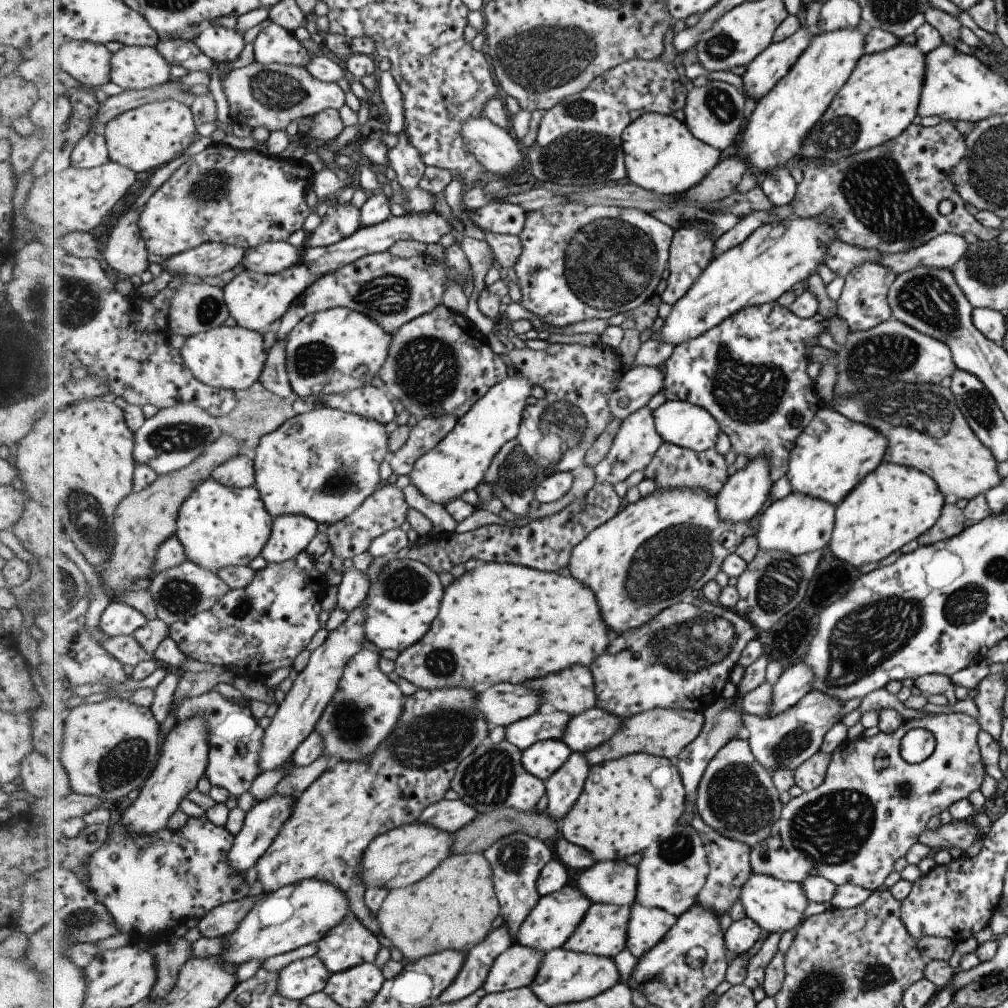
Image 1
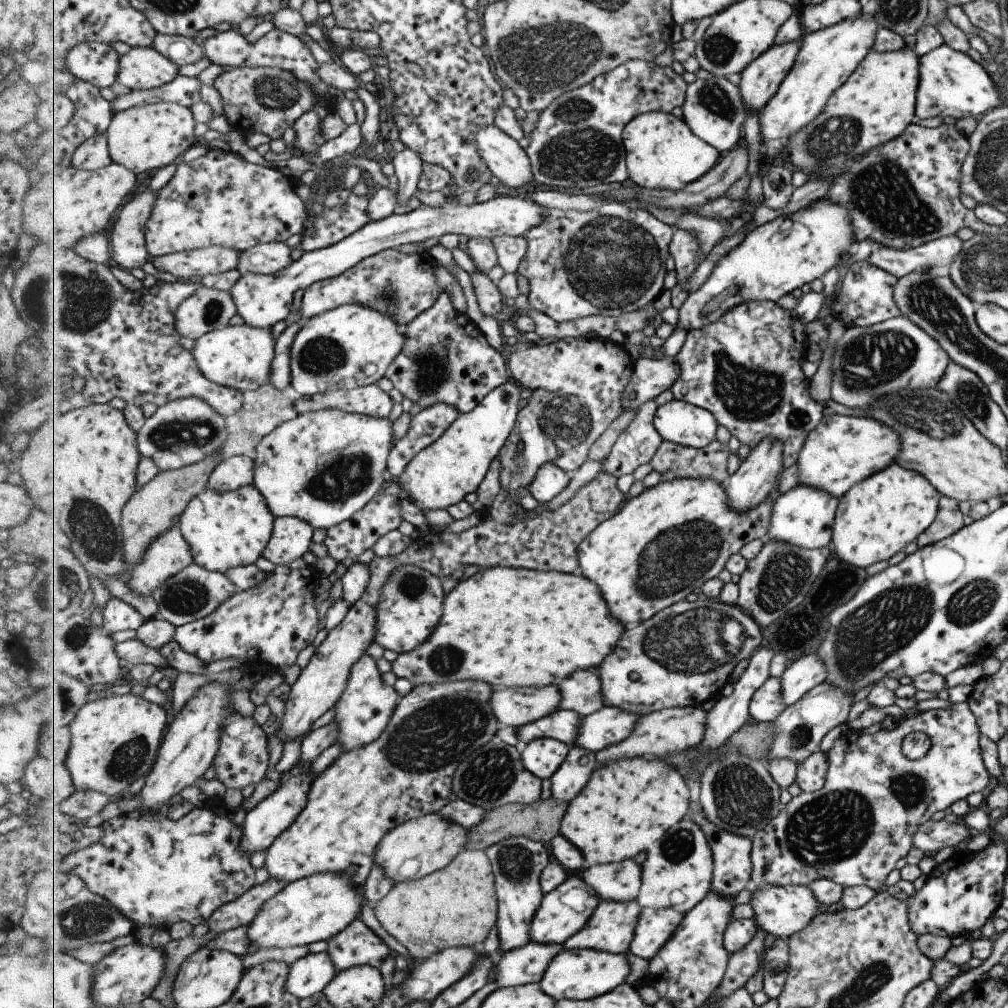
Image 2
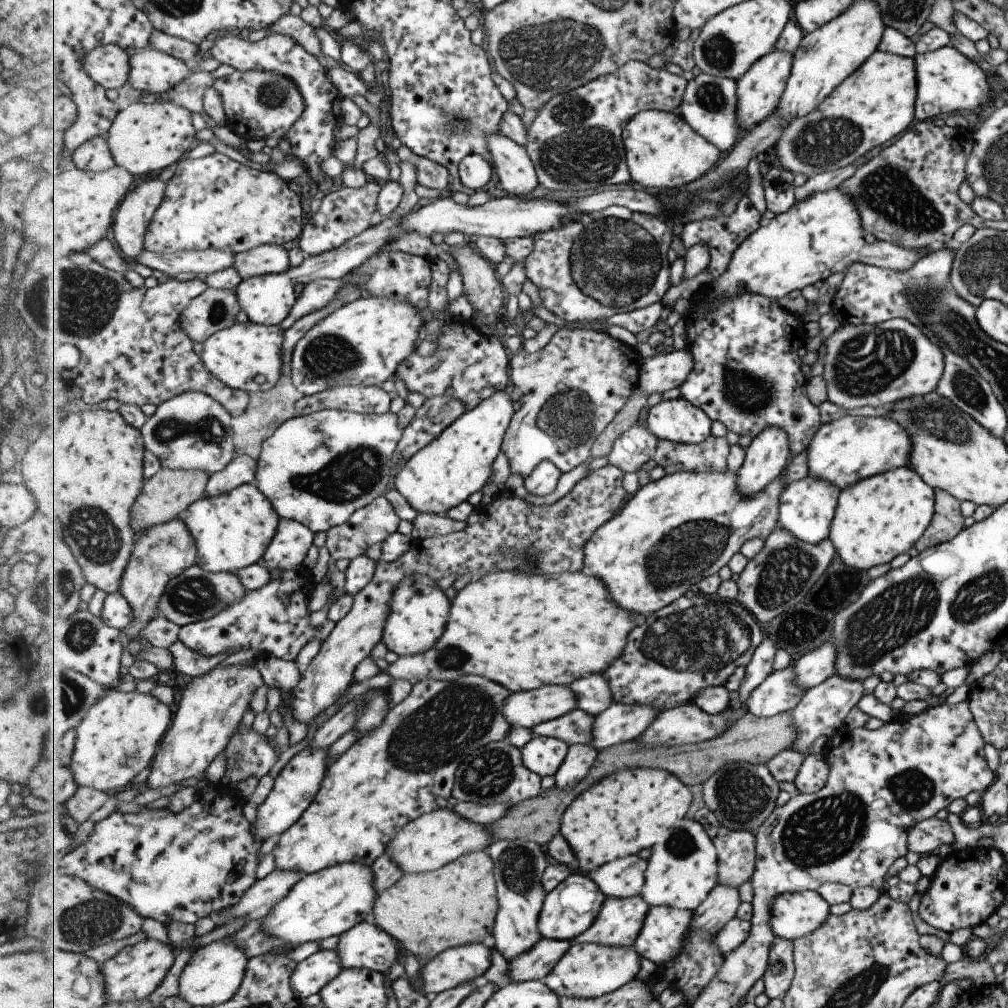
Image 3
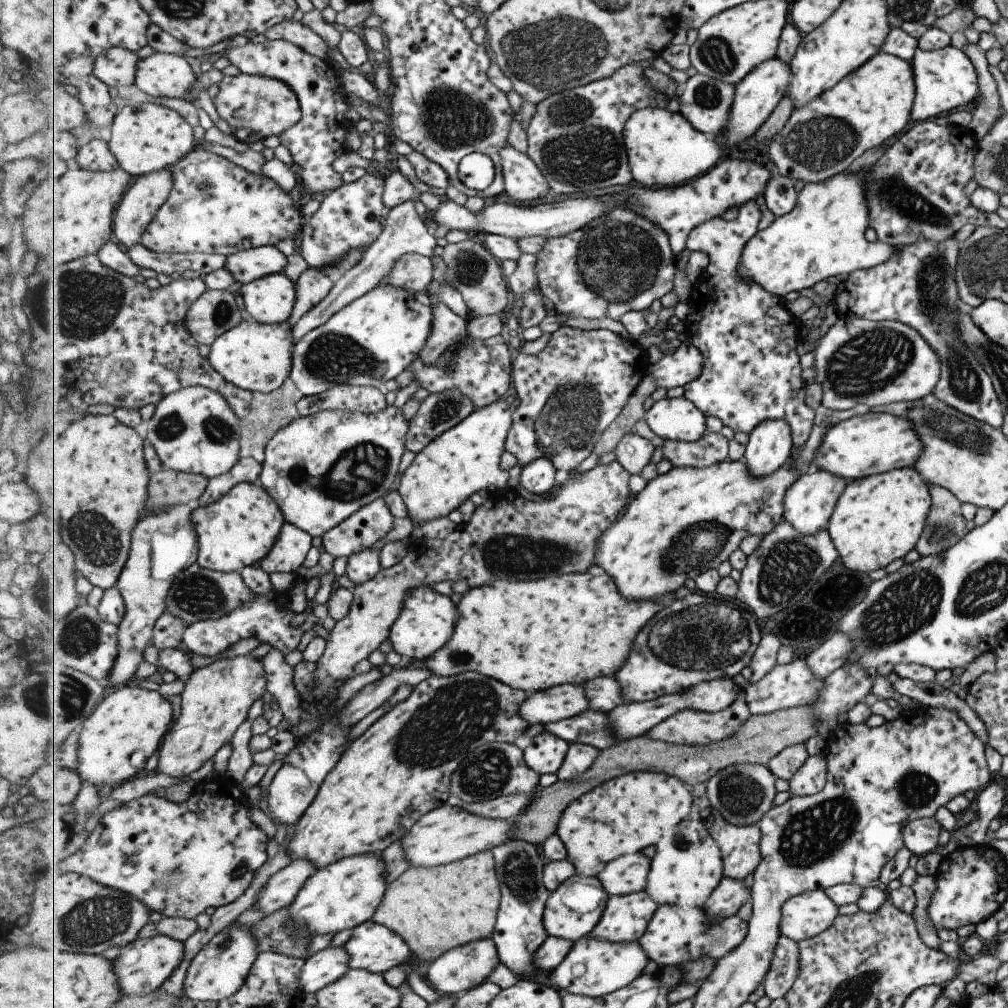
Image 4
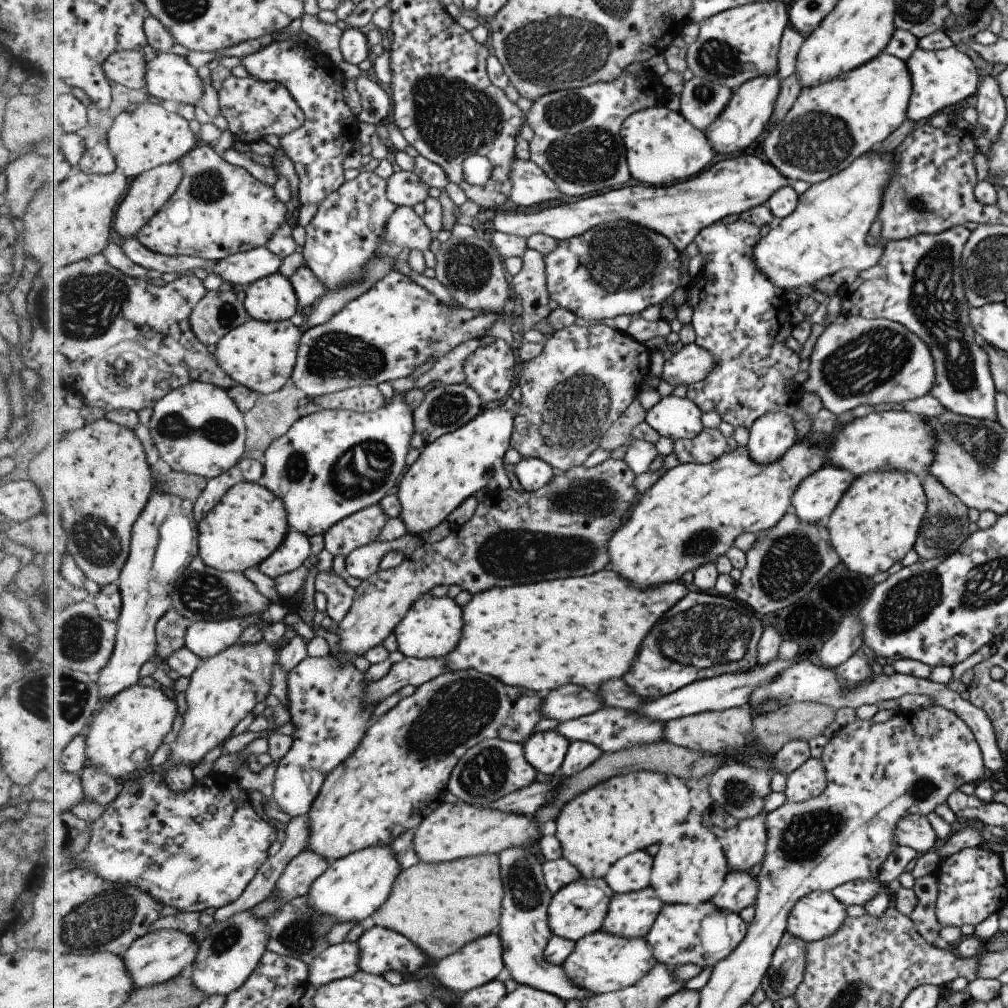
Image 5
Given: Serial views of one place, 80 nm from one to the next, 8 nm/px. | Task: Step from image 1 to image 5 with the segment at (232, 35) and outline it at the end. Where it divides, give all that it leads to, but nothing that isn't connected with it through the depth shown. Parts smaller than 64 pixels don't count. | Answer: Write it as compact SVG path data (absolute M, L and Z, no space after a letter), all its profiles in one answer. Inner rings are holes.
M295 39L274 40L260 51L243 56L242 62L251 76L265 82L276 82L287 87L295 100L306 112L306 123L301 129L279 137L283 154L292 163L299 178L299 200L301 204L316 204L318 207L330 194L342 188L345 181L343 162L347 155L357 150L359 128L355 114L349 112L345 102L345 74L329 60L318 45L314 47L299 44ZM343 126L347 126L345 148Z

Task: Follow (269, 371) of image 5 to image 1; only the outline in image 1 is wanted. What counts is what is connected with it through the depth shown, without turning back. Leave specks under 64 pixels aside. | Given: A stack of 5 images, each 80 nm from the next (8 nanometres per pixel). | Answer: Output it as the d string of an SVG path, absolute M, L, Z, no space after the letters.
M220 326L219 328L188 337L186 345L180 349L186 365L194 372L199 381L208 385L234 391L250 389L261 380L265 364L269 358L269 351L265 350L265 338L259 331L249 330L247 327Z

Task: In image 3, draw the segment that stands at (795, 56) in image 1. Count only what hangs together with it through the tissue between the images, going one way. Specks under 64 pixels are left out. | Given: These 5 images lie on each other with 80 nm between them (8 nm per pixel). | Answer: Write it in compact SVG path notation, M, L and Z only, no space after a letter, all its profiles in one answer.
M775 51L757 61L750 72L738 81L738 121L741 130L745 133L766 120L767 117L777 112L786 86L790 80L794 53Z

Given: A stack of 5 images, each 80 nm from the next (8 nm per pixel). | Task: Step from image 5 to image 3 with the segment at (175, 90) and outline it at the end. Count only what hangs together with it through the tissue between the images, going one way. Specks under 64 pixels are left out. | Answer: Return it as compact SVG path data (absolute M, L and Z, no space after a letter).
M146 49L131 56L129 83L143 93L163 95L189 78L190 67L183 59Z

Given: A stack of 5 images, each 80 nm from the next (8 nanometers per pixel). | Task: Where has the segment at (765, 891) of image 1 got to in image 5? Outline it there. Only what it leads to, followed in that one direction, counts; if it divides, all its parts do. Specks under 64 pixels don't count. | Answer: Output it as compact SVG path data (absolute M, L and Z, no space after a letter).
M815 891L795 905L788 931L807 943L831 937L847 920L845 907L830 891Z

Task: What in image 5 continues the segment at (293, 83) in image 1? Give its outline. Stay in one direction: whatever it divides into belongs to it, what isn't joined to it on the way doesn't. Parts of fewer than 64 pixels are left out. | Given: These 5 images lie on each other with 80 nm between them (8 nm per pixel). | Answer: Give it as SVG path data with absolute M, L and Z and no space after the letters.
M235 75L226 78L218 90L221 112L228 122L233 137L247 144L263 140L267 134L284 137L306 123L306 112L295 100L291 91L276 82L265 82L253 76L241 78Z

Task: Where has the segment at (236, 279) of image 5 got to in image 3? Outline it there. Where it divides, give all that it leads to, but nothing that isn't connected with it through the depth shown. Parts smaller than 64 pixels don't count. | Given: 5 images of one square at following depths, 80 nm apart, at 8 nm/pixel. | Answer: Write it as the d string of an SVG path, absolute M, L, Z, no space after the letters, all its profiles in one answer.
M261 245L236 255L234 266L242 280L287 272L289 252L284 245Z

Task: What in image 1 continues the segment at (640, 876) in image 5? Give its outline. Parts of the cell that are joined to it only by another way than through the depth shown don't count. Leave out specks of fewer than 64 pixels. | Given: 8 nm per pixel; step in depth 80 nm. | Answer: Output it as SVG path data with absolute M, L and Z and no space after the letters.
M625 859L596 862L583 870L577 886L593 903L633 906L637 898L639 870Z

